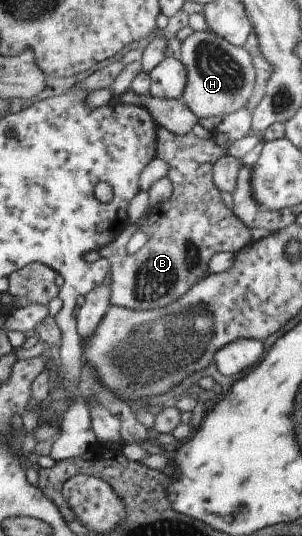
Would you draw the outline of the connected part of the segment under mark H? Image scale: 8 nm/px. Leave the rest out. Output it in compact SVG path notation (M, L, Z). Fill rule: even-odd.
M212 31L194 32L182 42L181 60L188 72L188 83L182 100L200 121L228 117L250 103L256 91L258 75L252 55L243 46L235 46Z

